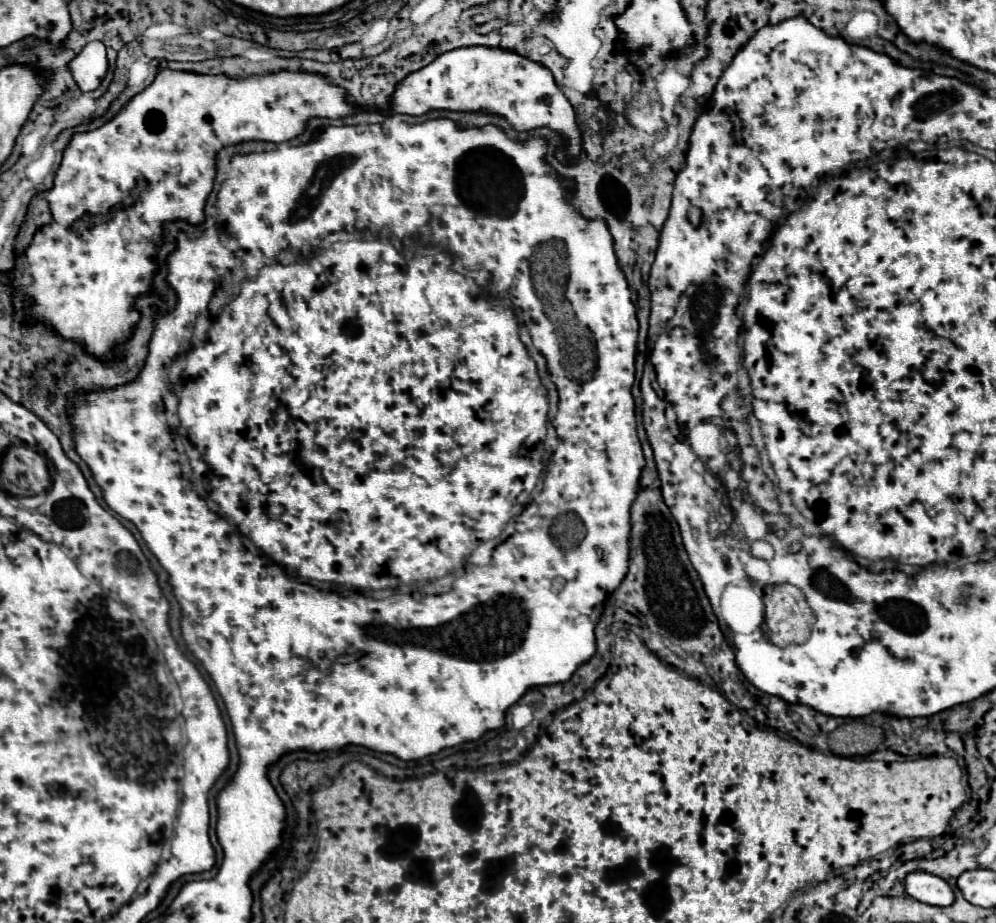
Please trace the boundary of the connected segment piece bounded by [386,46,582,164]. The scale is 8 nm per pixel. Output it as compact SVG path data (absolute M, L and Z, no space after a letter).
M472 46L440 54L434 62L410 72L396 84L396 90L390 96L390 110L386 114L422 116L432 110L498 114L518 132L550 128L564 140L564 144L554 152L558 162L574 164L582 154L582 138L576 126L574 108L554 82L552 72L542 64L508 50Z

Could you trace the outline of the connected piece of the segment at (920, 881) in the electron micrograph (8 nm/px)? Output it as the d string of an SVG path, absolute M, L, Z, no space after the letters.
M910 872L906 876L906 892L924 904L950 906L954 902L954 890L946 880L928 872Z

